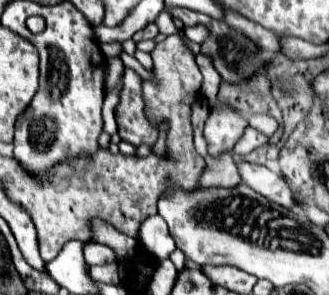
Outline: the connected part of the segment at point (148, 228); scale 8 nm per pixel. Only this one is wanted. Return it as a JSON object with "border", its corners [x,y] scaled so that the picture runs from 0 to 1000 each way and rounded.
{"border":[[[483,725],[453,732],[429,759],[429,820],[441,847],[471,875],[471,881],[502,881],[514,861],[532,847],[532,814],[520,807],[502,746]]]}

